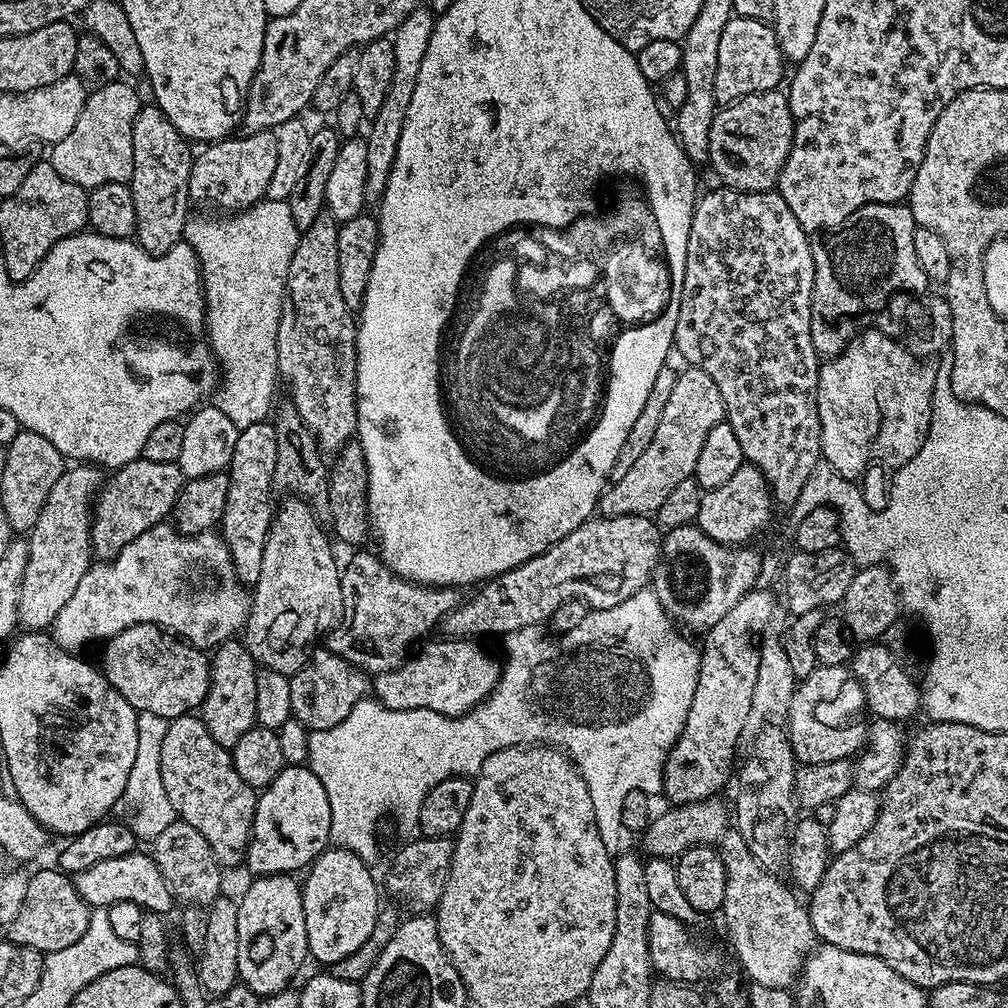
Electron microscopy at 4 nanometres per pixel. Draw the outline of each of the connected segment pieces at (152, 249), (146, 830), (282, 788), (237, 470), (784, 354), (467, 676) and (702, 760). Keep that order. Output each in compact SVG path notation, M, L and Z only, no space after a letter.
M145 103L138 110L134 118L134 174L130 181L136 215L134 240L151 256L166 254L166 250L181 243L184 228L189 222L188 187L194 159L192 148L193 145L185 140L155 103Z
M137 712L138 750L134 757L134 767L130 769L130 778L126 778L124 800L132 803L132 817L126 820L129 828L136 835L137 841L151 842L166 830L166 826L178 819L170 798L166 798L166 786L162 786L162 741L166 738L169 717Z
M289 764L256 797L252 835L248 838L246 865L256 876L279 876L296 874L307 869L312 861L329 847L332 838L330 830L330 798L326 798L326 786L318 782L318 774L304 764Z
M265 422L241 428L238 443L234 445L234 458L226 469L230 490L226 494L226 510L218 528L236 564L236 577L245 586L256 585L258 574L262 574L262 550L266 546L274 515L274 462L278 462L275 423Z
M716 186L713 192L708 192L699 197L696 207L692 209L690 222L690 238L686 242L686 266L680 287L680 308L674 313L676 329L674 330L674 348L685 361L685 365L706 370L710 378L718 385L718 394L722 394L724 415L726 423L734 430L745 461L753 464L766 478L768 488L772 491L772 499L777 505L795 504L798 494L802 494L802 486L812 479L817 471L816 463L821 463L820 451L820 419L818 418L818 378L820 377L821 361L812 335L810 322L812 321L812 291L814 290L814 258L809 233L790 214L790 206L781 198L779 191L771 192L737 192L735 188Z
M429 639L427 642L421 643L418 651L409 655L402 666L398 666L394 670L375 673L370 688L374 693L375 699L379 700L383 707L390 710L418 710L421 708L422 710L434 710L443 716L455 718L457 716L465 716L470 709L476 708L487 700L488 695L496 689L496 683L500 681L501 665L498 663L497 657L495 660L494 657L487 656L476 645L479 643L475 639L439 639Z
M753 590L747 592L742 599L740 599L734 607L726 613L726 615L718 622L714 622L712 628L707 629L706 635L708 636L702 643L702 651L700 654L700 669L698 670L698 686L694 686L694 700L690 702L690 710L686 714L686 722L680 731L680 737L674 742L672 749L668 751L668 757L664 763L664 784L662 787L662 796L665 796L669 801L669 805L677 806L679 804L698 803L700 800L708 800L711 796L723 793L724 783L728 780L728 771L732 768L732 755L736 752L736 743L740 740L740 735L744 732L744 727L750 724L751 714L751 699L754 695L754 684L757 681L758 675L758 660L759 654L757 652L758 641L760 633L773 623L774 616L772 611L775 610L776 604L772 601L772 596L768 592L760 592L761 590Z

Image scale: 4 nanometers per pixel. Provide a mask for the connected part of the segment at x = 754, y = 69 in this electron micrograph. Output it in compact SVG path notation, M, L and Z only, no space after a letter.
M733 15L732 20L726 22L726 30L722 30L722 38L718 42L718 70L714 74L714 94L717 105L731 104L733 100L741 100L750 94L779 89L784 68L786 69L786 61L780 53L780 47L776 41L776 30L771 23Z

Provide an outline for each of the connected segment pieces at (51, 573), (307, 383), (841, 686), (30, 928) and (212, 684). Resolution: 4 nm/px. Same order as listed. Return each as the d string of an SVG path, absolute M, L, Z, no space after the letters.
M76 462L65 467L63 474L54 482L42 514L32 527L28 541L26 574L22 574L22 590L18 594L18 618L28 630L44 630L62 614L62 606L70 602L82 574L92 567L92 513L94 497L102 487L101 469L88 462Z
M321 214L314 222L314 226L303 229L300 233L300 241L294 250L294 258L290 258L290 270L288 271L288 286L286 289L286 300L280 321L278 322L278 370L280 371L279 379L288 383L288 392L292 395L290 400L291 407L302 418L304 425L312 431L316 438L317 444L320 446L321 453L335 454L339 452L340 447L347 440L356 436L356 329L358 327L357 317L354 315L353 309L346 306L346 302L342 302L342 290L338 290L338 230L340 224L333 220L327 214Z
M848 664L819 665L805 680L797 683L790 700L786 735L792 744L792 753L800 764L834 762L855 757L865 747L868 735L869 725L866 720L864 724L864 716L864 691L852 675L851 667Z
M52 868L32 872L30 886L26 886L26 899L22 901L22 910L18 910L14 922L6 926L7 939L11 943L30 946L41 954L62 950L78 942L78 938L86 934L90 915L88 903L78 894L73 877Z
M233 638L224 641L211 653L208 669L208 689L206 698L199 706L198 715L206 730L210 730L210 738L214 738L218 746L230 750L238 742L238 738L242 738L242 734L246 734L246 730L256 724L254 690L258 665L246 645Z

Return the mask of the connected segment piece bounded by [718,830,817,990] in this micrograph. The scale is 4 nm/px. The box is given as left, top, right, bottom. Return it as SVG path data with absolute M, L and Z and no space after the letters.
M734 830L725 832L718 841L718 851L726 878L722 917L740 963L739 971L747 979L749 976L752 984L791 989L804 967L804 957L817 943L807 907L796 901L797 893L787 883L782 884L750 854L746 842L742 842L742 834Z

